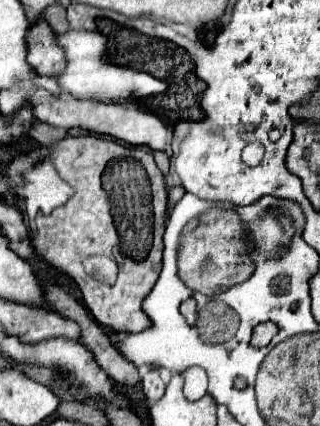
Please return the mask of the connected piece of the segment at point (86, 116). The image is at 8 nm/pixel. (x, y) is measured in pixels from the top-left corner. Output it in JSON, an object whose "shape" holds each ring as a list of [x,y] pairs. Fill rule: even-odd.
{"shape":[[[37,92],[29,100],[31,100],[29,104],[33,106],[35,118],[39,122],[49,124],[49,126],[57,126],[57,128],[65,128],[65,130],[81,128],[81,130],[87,130],[91,134],[109,136],[113,140],[121,140],[121,142],[131,144],[131,146],[149,146],[151,150],[161,150],[161,152],[165,152],[169,142],[171,142],[171,132],[163,126],[163,122],[157,116],[149,114],[149,112],[137,110],[135,106],[75,100],[67,92],[61,92],[59,98],[51,96],[49,92]]]}

